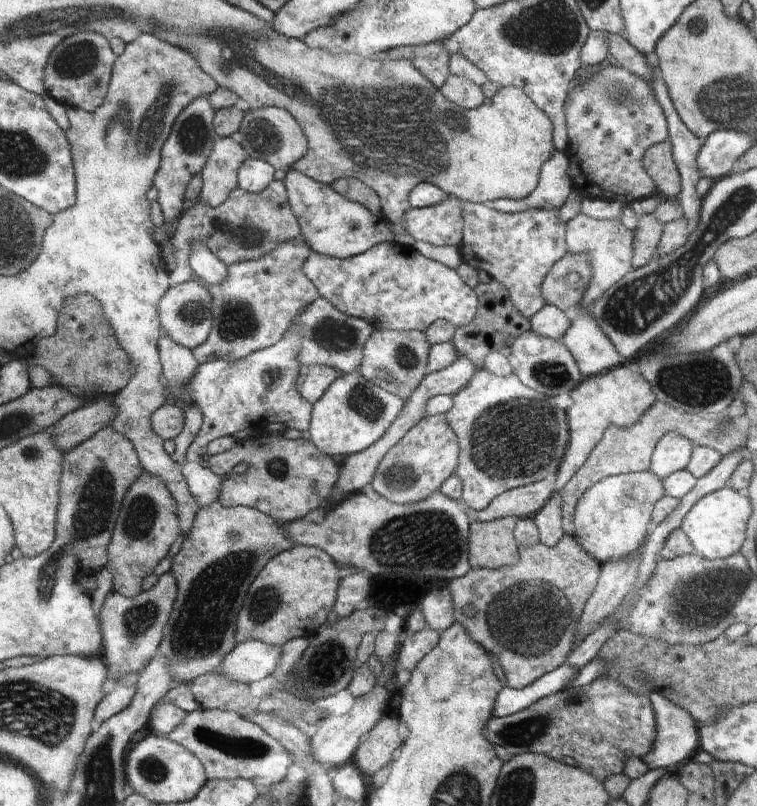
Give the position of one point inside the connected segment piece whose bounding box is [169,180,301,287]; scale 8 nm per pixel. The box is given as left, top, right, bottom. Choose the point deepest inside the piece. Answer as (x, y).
(246, 226)

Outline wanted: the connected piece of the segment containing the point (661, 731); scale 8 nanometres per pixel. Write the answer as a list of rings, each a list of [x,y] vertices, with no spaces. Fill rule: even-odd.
[[[650,693],[648,697],[651,700],[656,717],[656,736],[652,748],[639,759],[649,767],[650,771],[688,762],[694,756],[694,752],[699,750],[699,725],[687,710],[684,710],[680,705],[674,704],[665,696]]]

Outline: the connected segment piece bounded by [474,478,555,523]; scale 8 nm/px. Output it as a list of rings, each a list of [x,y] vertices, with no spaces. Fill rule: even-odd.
[[[550,478],[503,492],[491,500],[486,508],[474,512],[476,521],[487,523],[504,517],[519,519],[533,516],[554,493],[554,481]]]

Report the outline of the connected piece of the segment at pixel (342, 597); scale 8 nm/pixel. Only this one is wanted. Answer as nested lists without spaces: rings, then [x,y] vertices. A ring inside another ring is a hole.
[[[356,571],[340,579],[333,609],[339,618],[349,617],[352,611],[362,607],[372,590],[372,573]]]

